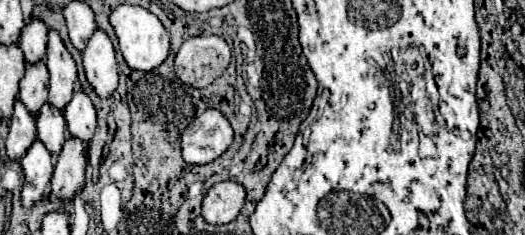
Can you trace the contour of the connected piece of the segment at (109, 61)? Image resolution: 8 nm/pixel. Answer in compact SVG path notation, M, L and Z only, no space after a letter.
M95 28L93 36L89 38L89 44L83 52L83 66L87 80L101 98L107 98L115 92L119 80L115 48L109 34L101 32L101 28Z

